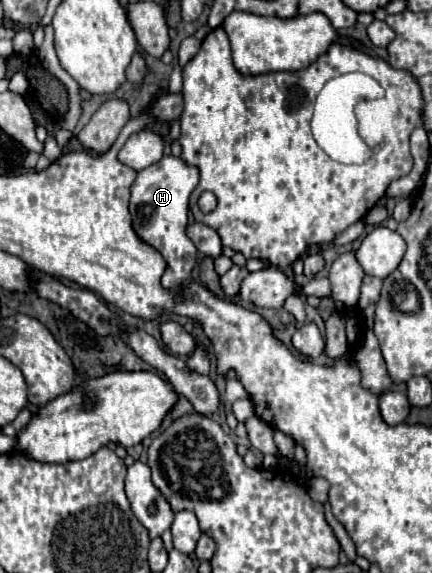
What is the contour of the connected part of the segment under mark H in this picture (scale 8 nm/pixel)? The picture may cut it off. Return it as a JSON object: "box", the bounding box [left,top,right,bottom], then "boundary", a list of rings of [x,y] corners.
{"box":[131,155,199,289],"boundary":[[[163,155],[161,161],[137,173],[137,179],[131,187],[131,215],[133,229],[137,235],[155,247],[167,261],[167,271],[161,279],[163,287],[179,289],[183,281],[191,275],[197,263],[197,249],[191,239],[185,235],[187,217],[189,217],[189,195],[199,183],[199,169],[187,165],[181,157]]]}

